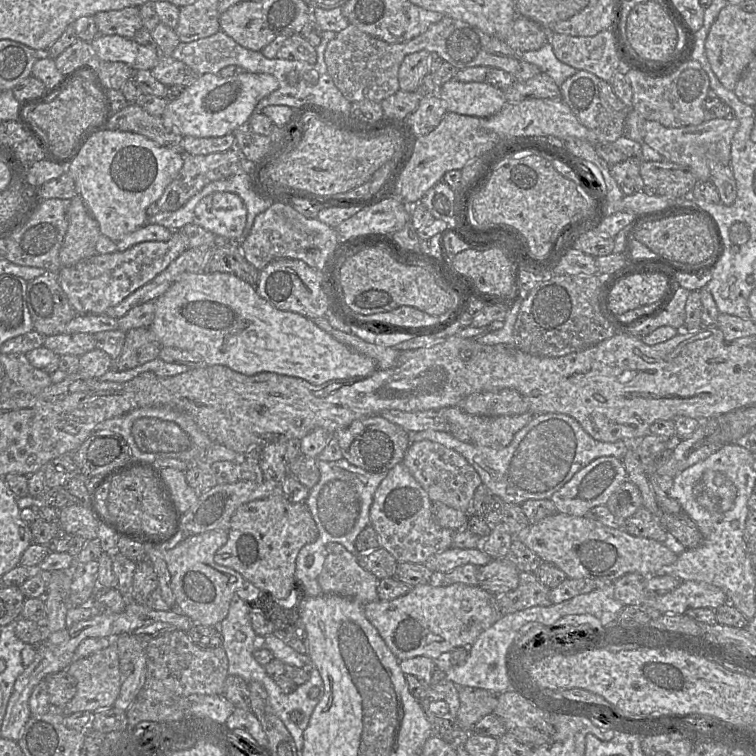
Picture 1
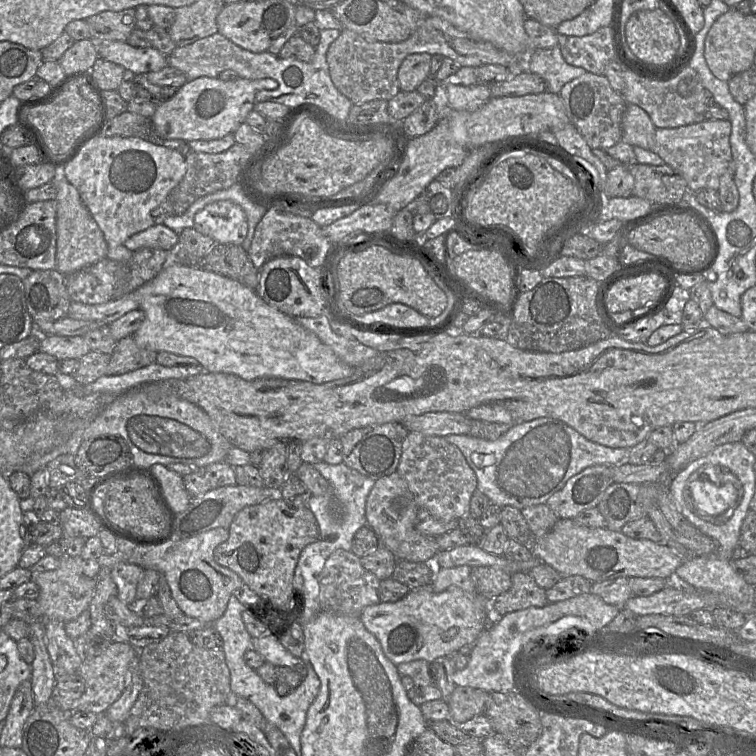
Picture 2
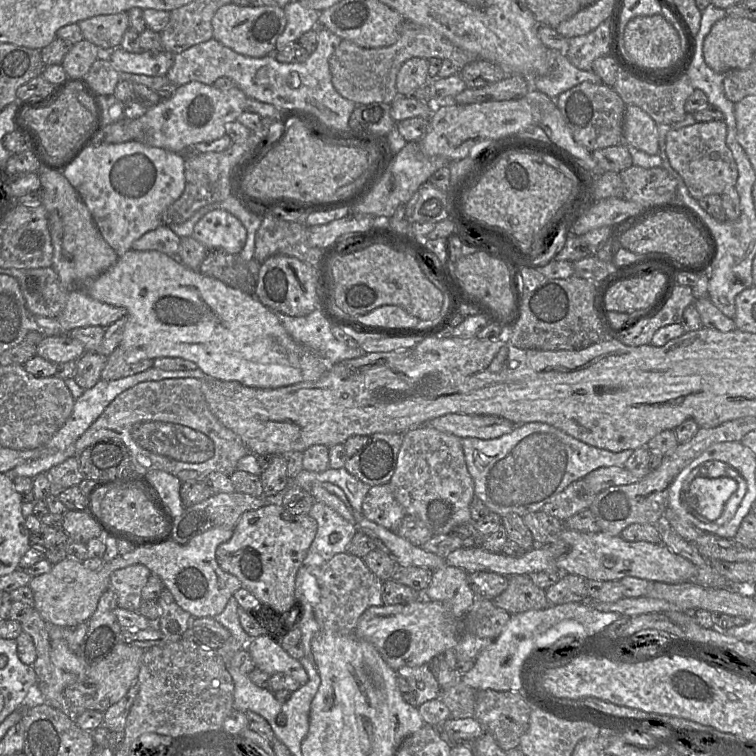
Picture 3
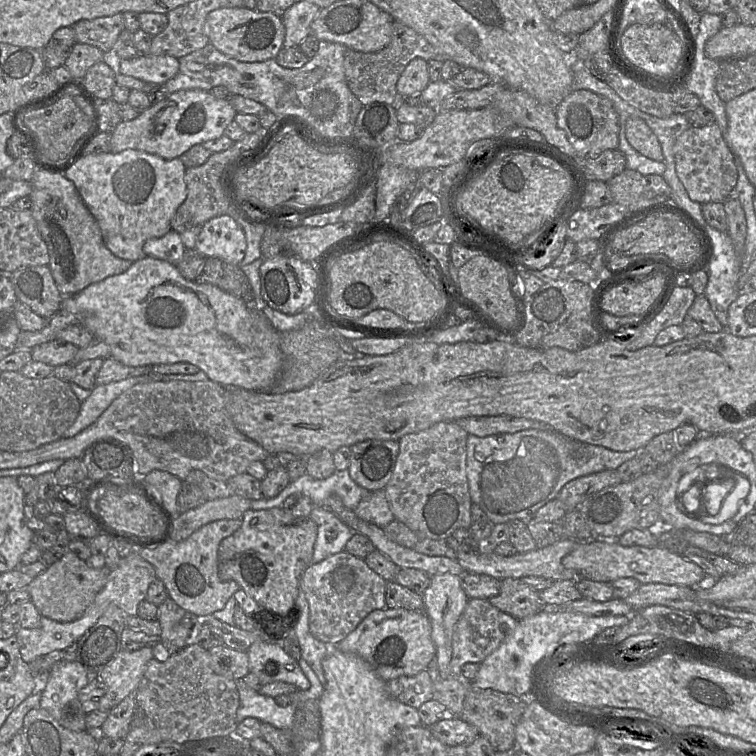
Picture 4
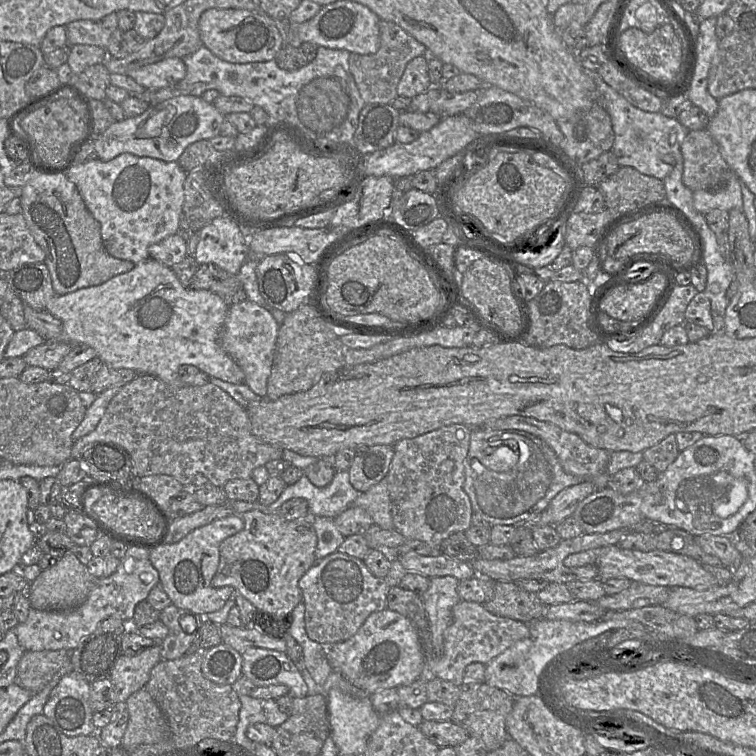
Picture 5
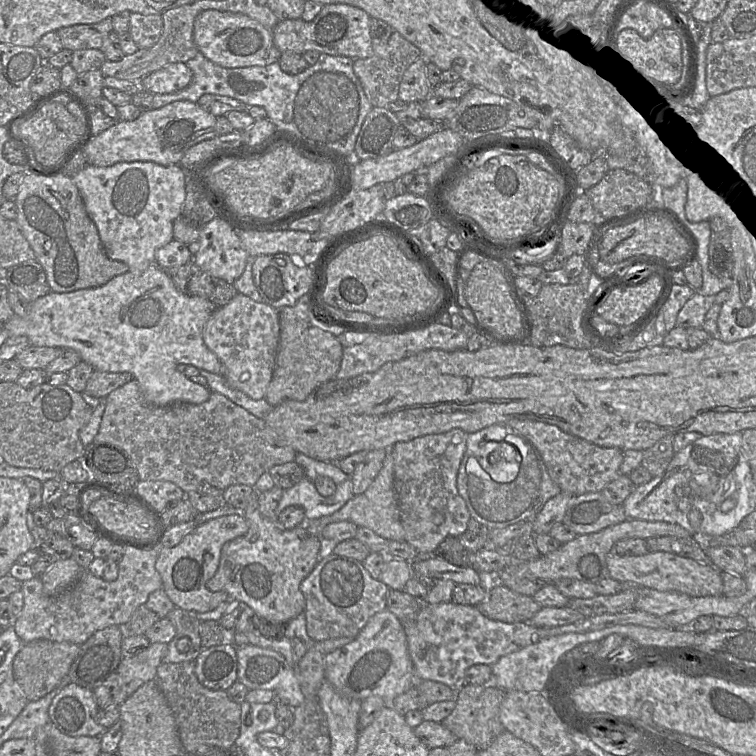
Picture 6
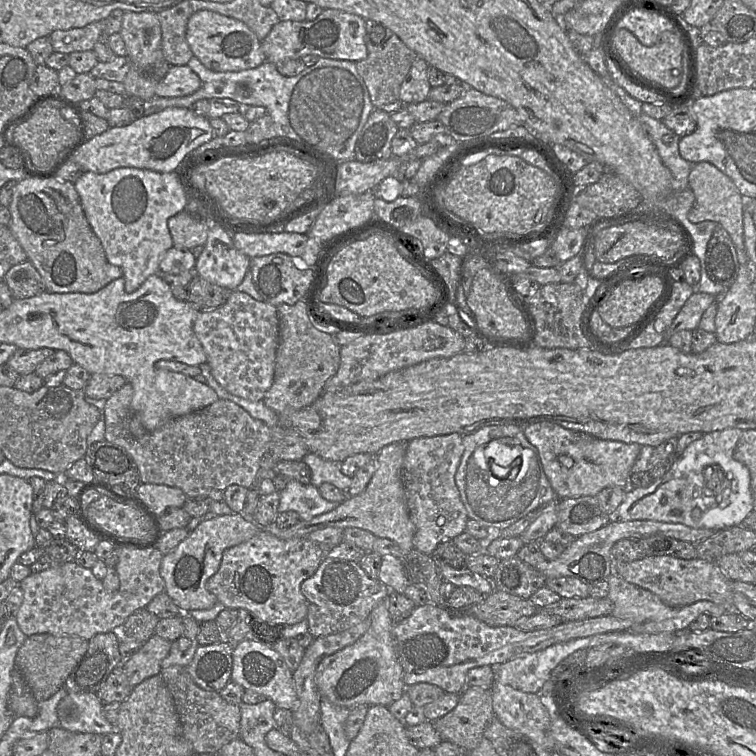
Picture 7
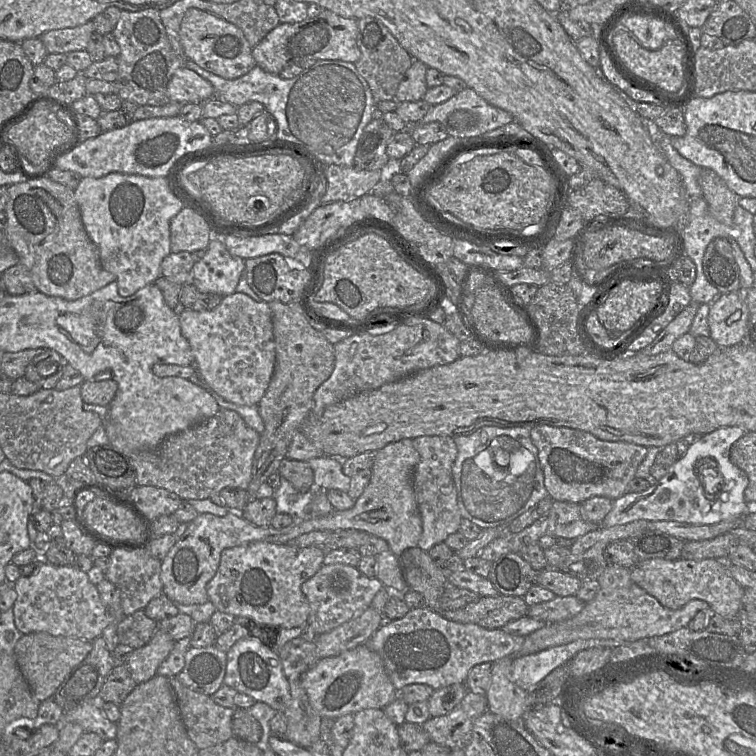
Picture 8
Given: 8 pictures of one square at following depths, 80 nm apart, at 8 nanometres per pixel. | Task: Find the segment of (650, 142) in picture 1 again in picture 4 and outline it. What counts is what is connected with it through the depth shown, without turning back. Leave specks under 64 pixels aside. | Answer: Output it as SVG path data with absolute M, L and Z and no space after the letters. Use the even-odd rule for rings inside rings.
M716 123L701 127L690 126L675 140L673 154L676 174L691 200L700 204L724 203L734 194L738 179L734 155Z

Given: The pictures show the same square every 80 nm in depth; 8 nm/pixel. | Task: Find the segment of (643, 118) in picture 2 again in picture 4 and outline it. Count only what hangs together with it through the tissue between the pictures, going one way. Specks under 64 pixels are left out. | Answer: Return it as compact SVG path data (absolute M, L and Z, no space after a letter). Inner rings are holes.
M628 118L625 123L625 134L630 145L640 154L664 163L664 155L657 136L642 118Z

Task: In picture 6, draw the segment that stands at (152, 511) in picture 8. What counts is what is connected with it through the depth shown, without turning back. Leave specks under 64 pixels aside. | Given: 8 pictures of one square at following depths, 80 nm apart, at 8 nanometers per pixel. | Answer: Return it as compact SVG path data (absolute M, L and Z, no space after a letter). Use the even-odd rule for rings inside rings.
M139 481L135 494L159 514L167 504L186 497L186 493L170 481Z

